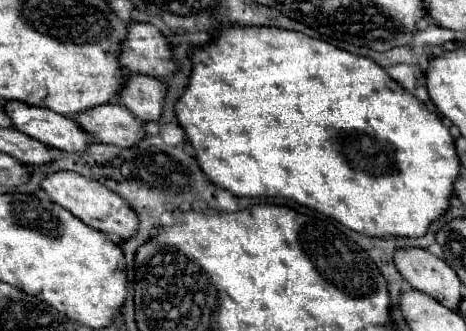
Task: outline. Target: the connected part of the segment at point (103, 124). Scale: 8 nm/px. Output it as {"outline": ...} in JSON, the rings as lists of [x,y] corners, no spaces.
{"outline":[[[101,104],[83,114],[77,114],[75,120],[89,132],[89,136],[103,144],[113,144],[121,148],[137,146],[145,136],[143,122],[133,116],[121,104]]]}

